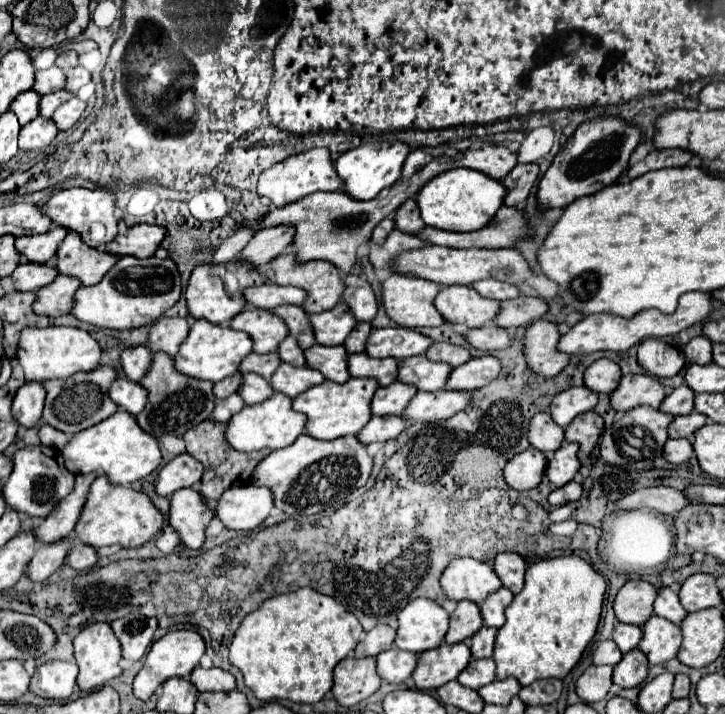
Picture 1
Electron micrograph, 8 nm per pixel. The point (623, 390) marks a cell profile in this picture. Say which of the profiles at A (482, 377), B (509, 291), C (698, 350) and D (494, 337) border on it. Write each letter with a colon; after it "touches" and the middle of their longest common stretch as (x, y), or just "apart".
A: apart
B: apart
C: apart
D: apart

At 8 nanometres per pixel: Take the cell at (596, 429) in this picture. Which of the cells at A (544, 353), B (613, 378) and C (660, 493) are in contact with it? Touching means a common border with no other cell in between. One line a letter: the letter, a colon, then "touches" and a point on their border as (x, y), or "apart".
A: apart
B: apart
C: apart

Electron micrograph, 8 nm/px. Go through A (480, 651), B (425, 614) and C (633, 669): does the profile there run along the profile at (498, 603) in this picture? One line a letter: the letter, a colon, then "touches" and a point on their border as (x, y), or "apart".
A: touches (490, 626)
B: apart
C: apart

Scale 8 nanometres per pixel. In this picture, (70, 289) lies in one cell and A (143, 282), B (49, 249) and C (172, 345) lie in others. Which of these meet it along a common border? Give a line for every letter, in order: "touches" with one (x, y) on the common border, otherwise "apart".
A: touches (73, 298)
B: apart
C: apart

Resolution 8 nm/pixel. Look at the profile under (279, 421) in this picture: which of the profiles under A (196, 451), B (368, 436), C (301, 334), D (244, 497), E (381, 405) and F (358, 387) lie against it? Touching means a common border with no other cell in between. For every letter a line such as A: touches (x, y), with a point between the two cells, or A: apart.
A: touches (237, 449)
B: apart
C: apart
D: apart
E: apart
F: touches (299, 413)

